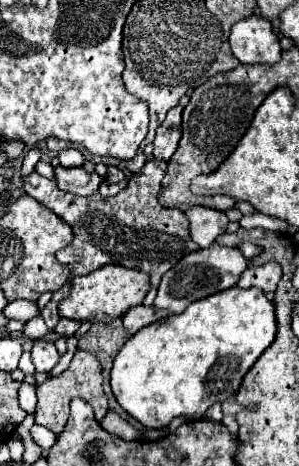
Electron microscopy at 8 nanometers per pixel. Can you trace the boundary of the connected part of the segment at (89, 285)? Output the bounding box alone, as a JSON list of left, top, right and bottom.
[58,264,150,324]

